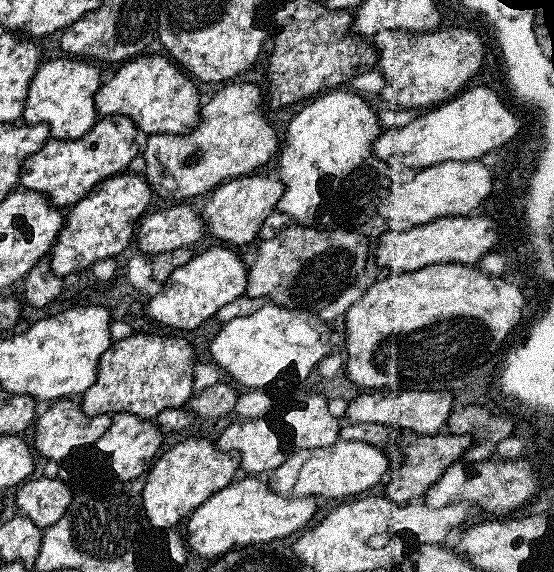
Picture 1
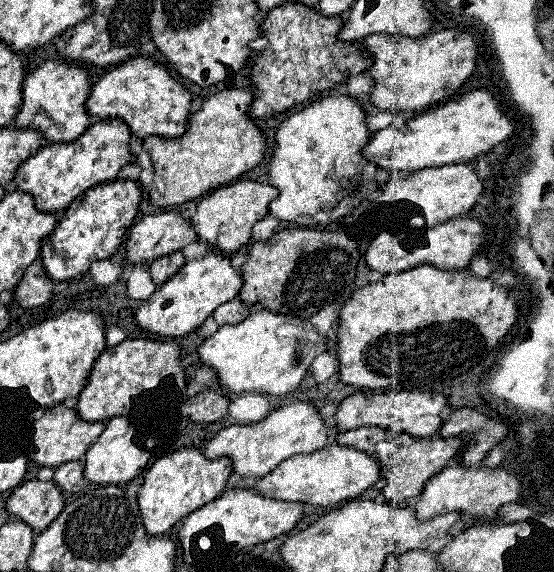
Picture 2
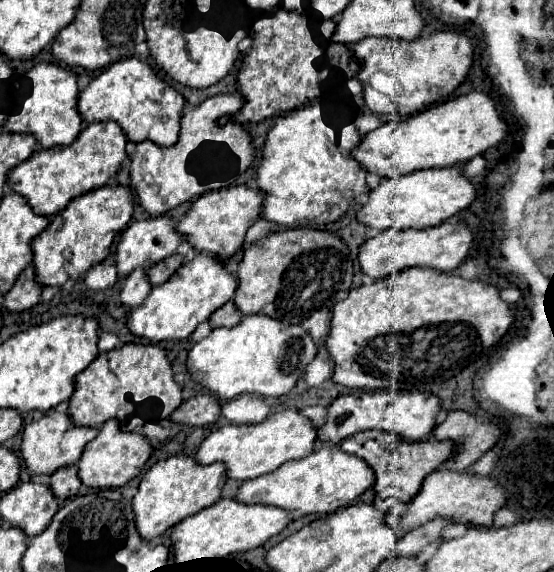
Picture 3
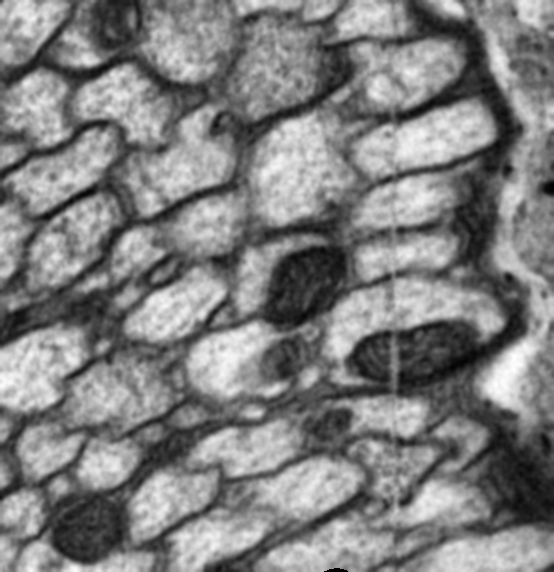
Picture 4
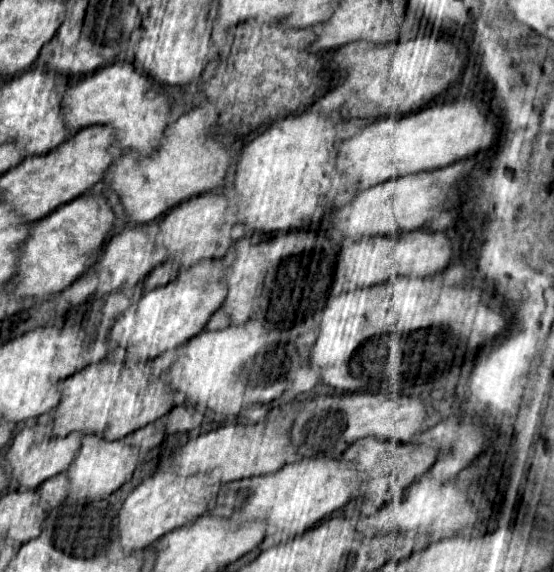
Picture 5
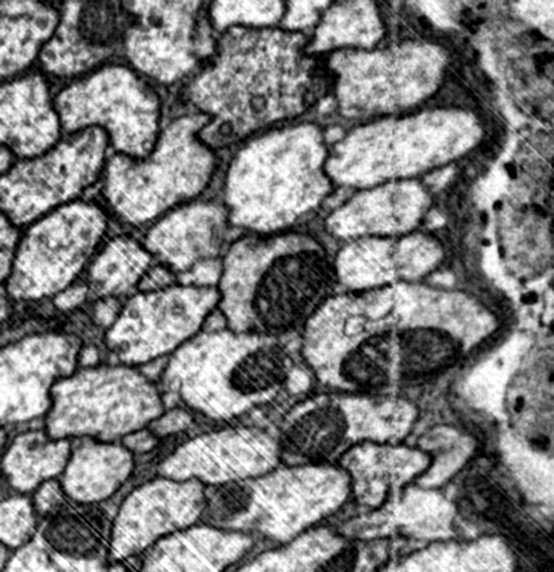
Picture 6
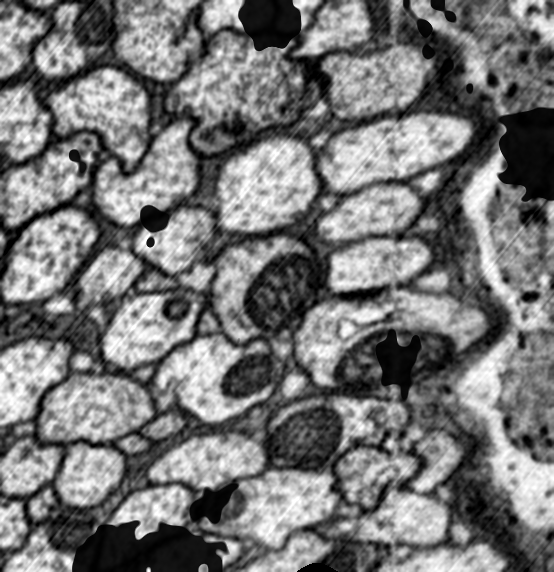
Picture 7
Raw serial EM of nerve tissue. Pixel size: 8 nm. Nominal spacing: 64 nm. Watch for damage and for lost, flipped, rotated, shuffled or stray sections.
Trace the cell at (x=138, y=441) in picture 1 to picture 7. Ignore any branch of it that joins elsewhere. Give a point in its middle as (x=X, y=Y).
(x=90, y=473)

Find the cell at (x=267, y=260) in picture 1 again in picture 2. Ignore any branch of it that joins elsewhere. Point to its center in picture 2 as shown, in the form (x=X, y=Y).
(x=298, y=271)

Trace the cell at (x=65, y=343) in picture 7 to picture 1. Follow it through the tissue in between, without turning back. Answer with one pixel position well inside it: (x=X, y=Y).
(x=57, y=359)

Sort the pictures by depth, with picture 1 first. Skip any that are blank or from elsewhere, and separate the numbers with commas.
1, 2, 3, 4, 5, 6, 7

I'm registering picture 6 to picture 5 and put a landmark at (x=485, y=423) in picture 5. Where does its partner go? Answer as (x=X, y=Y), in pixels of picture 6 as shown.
(x=485, y=423)

